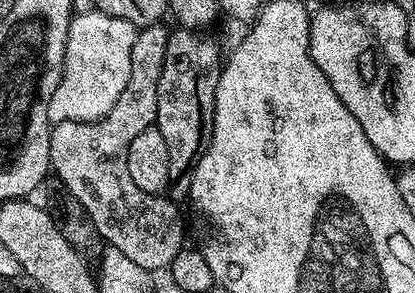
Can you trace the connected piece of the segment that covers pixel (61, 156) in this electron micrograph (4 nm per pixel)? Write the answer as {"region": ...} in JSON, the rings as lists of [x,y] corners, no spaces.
{"region":[[[162,24],[143,26],[134,35],[132,44],[132,72],[128,76],[128,84],[124,92],[120,92],[120,100],[112,104],[112,108],[97,122],[56,122],[50,131],[50,164],[53,173],[58,173],[57,181],[66,187],[66,191],[88,212],[92,224],[98,229],[103,243],[113,249],[124,252],[128,260],[140,264],[147,272],[165,271],[170,261],[184,248],[182,242],[182,218],[178,210],[169,202],[169,197],[161,194],[149,194],[136,188],[132,176],[128,176],[128,144],[144,132],[144,128],[155,125],[158,121],[156,112],[156,96],[160,72],[164,68],[166,55],[167,27]]]}

